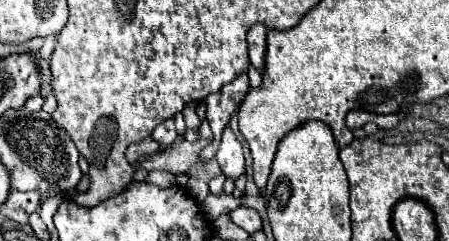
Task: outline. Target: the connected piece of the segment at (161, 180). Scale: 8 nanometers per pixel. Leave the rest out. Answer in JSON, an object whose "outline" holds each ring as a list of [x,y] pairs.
{"outline":[[[150,171],[144,181],[158,185],[158,187],[174,187],[176,185],[176,177],[168,171]]]}

